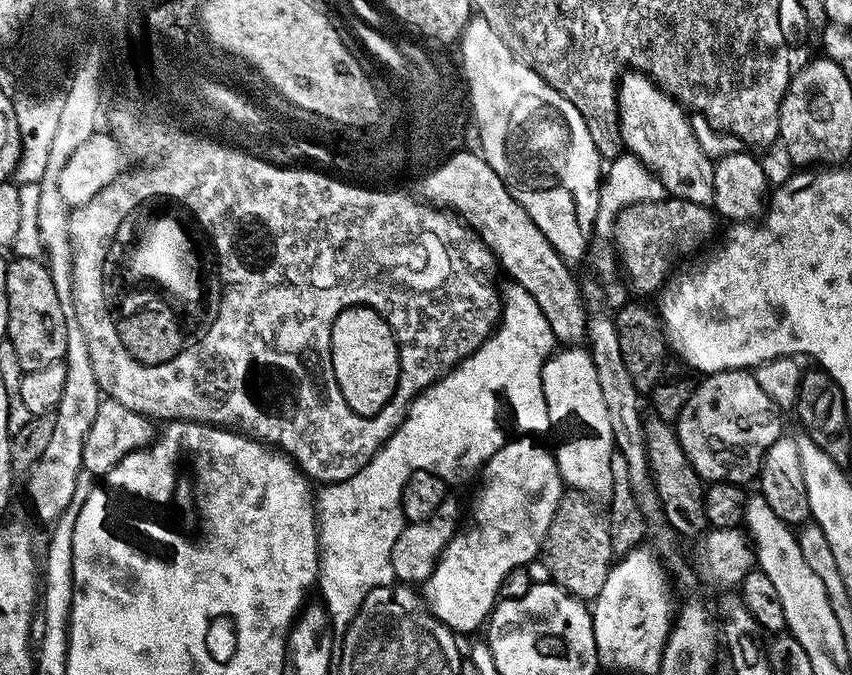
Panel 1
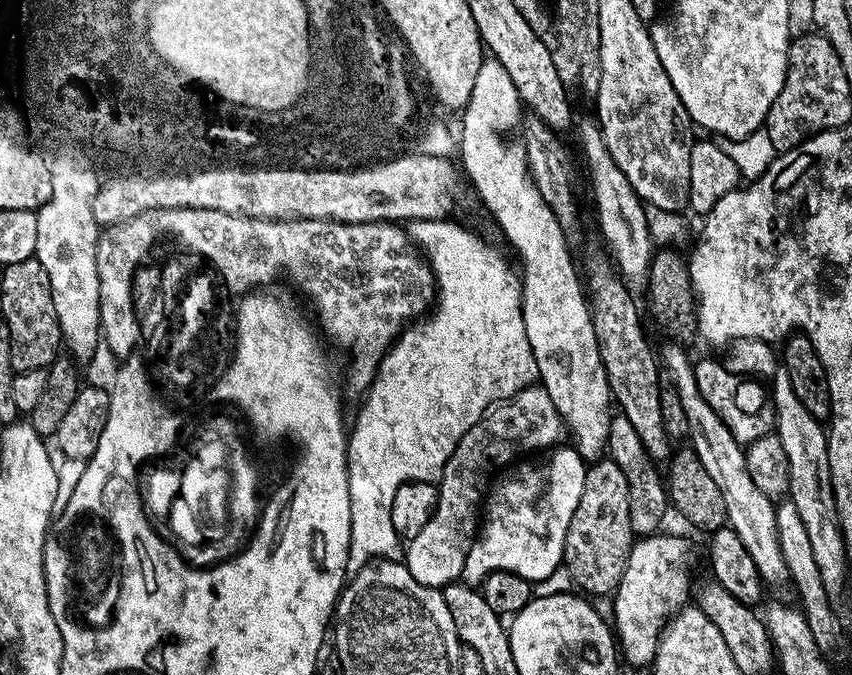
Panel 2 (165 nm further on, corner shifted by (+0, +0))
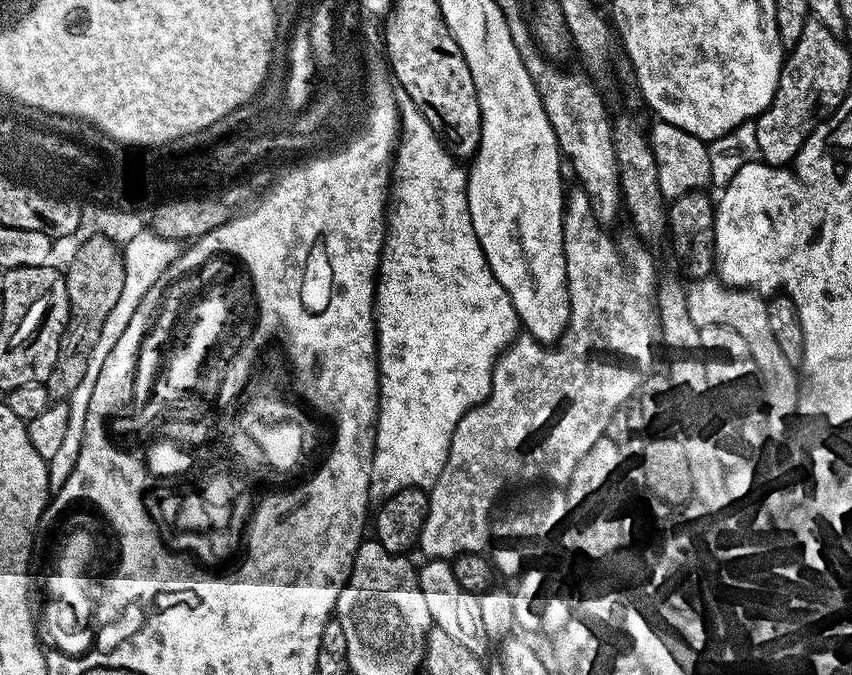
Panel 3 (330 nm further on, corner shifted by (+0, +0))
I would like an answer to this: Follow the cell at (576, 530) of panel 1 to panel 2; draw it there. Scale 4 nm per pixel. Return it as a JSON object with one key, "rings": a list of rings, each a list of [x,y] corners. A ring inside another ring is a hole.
{"rings":[[[600,458],[588,468],[578,510],[574,510],[574,518],[570,518],[570,526],[566,530],[563,567],[568,568],[573,582],[581,588],[577,589],[589,597],[607,597],[615,593],[616,587],[622,582],[622,574],[626,570],[626,562],[630,558],[630,550],[634,543],[630,526],[629,491],[622,466],[616,465],[613,460]]]}

